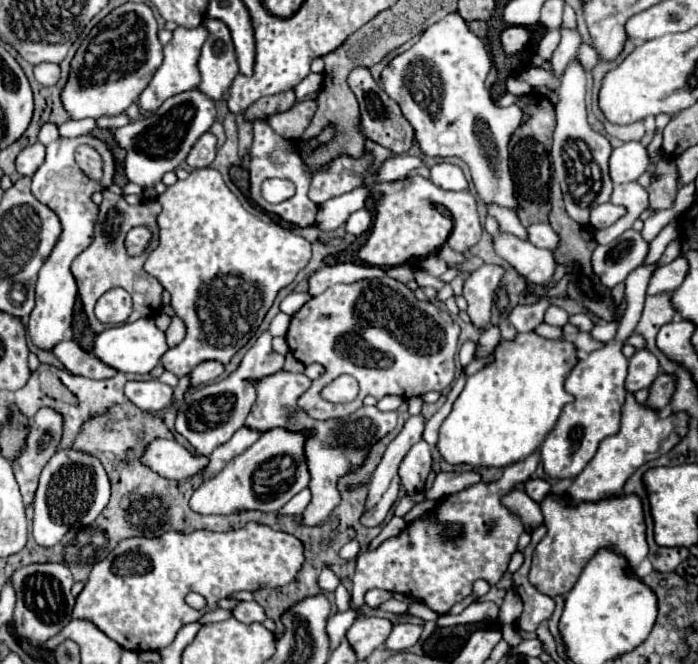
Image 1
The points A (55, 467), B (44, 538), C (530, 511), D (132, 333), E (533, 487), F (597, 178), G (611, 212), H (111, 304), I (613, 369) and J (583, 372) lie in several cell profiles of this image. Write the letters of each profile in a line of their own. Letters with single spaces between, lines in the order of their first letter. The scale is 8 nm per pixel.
A B
C
D
E
F
G
H
I J

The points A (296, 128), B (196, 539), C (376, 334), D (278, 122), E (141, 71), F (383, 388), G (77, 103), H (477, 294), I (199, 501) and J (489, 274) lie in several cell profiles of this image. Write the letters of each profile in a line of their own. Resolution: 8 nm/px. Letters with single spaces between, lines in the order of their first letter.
A D
B
C F
E G
H J
I

